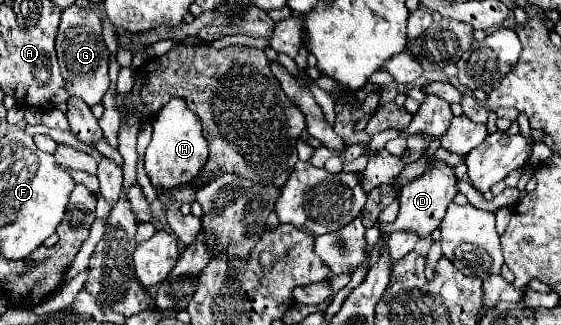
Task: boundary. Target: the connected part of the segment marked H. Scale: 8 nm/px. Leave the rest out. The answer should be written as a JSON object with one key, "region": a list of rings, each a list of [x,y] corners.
{"region":[[[175,97],[165,103],[153,119],[153,137],[145,151],[145,173],[149,175],[151,183],[165,189],[181,187],[199,175],[199,171],[207,163],[207,157],[209,143],[203,137],[199,117],[187,107],[187,101]]]}

